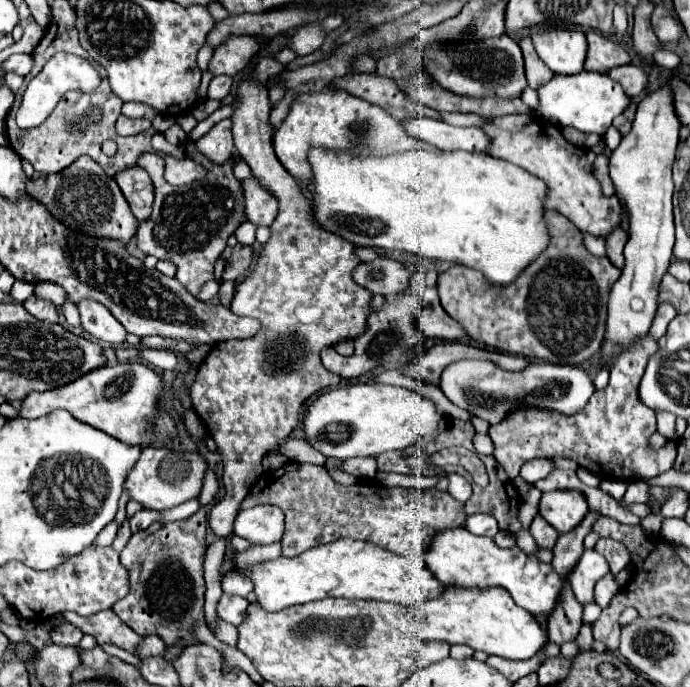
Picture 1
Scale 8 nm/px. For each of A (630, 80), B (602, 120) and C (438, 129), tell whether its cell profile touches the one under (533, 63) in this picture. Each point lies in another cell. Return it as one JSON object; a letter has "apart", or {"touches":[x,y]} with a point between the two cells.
{"A":"apart","B":{"touches":[545,83]},"C":"apart"}

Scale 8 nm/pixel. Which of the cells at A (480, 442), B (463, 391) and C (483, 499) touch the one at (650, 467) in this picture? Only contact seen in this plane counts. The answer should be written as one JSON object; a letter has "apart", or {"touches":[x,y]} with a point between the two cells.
{"A":{"touches":[493,444]},"B":{"touches":[558,412]},"C":{"touches":[501,467]}}

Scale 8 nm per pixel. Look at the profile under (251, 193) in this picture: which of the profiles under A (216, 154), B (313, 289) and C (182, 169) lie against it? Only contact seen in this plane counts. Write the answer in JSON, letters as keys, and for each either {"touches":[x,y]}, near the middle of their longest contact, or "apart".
{"A":"apart","B":{"touches":[270,194]},"C":"apart"}

